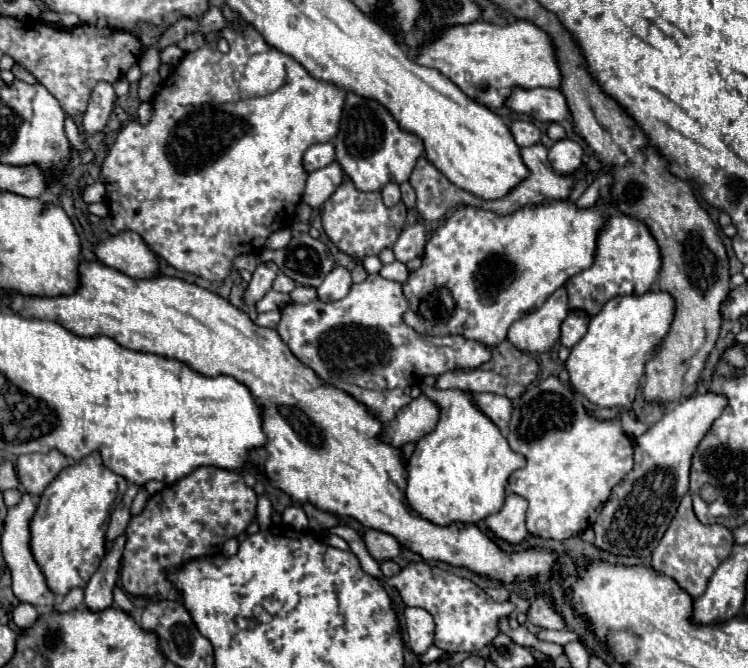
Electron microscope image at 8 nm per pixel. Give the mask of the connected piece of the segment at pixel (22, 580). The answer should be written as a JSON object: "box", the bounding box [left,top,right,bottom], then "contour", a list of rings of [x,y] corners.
{"box":[2,495,54,607],"contour":[[[22,495],[22,501],[16,507],[8,509],[8,517],[6,517],[4,533],[2,533],[2,555],[4,555],[4,561],[6,561],[8,569],[10,569],[10,573],[12,573],[14,595],[20,601],[30,603],[34,607],[52,607],[54,605],[54,593],[48,589],[48,585],[44,581],[44,575],[42,575],[40,567],[36,565],[36,561],[32,557],[32,551],[30,551],[30,529],[28,529],[28,523],[30,523],[34,511],[36,511],[36,507],[30,501],[30,495]]]}

